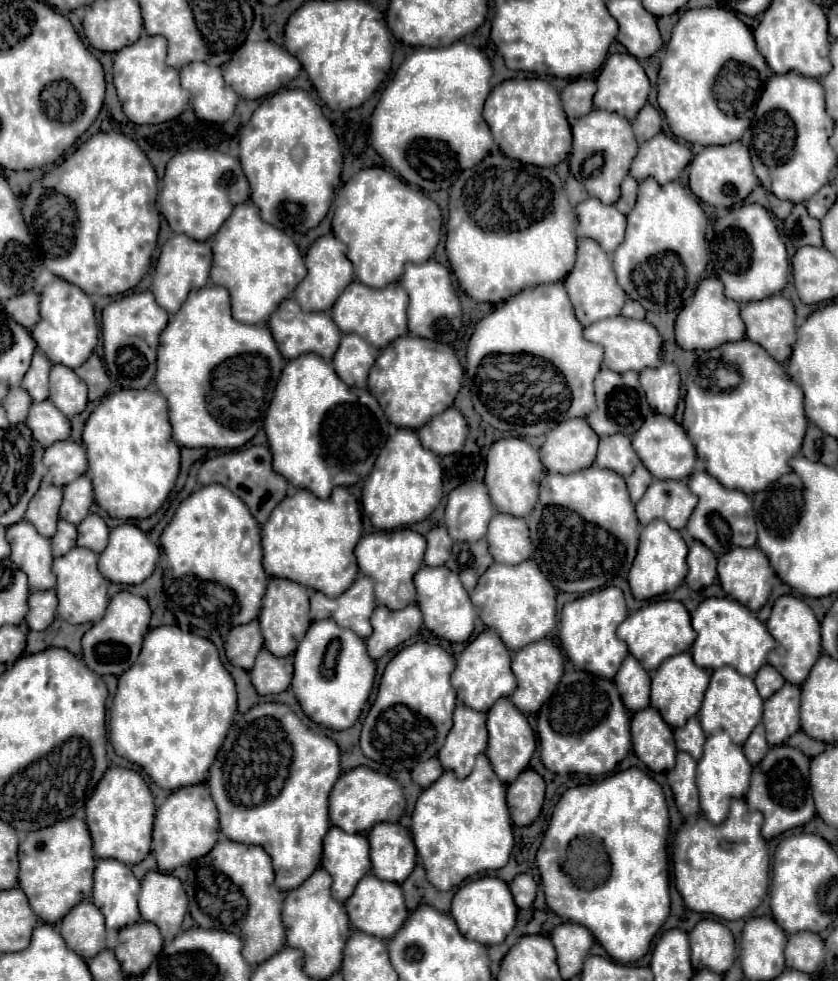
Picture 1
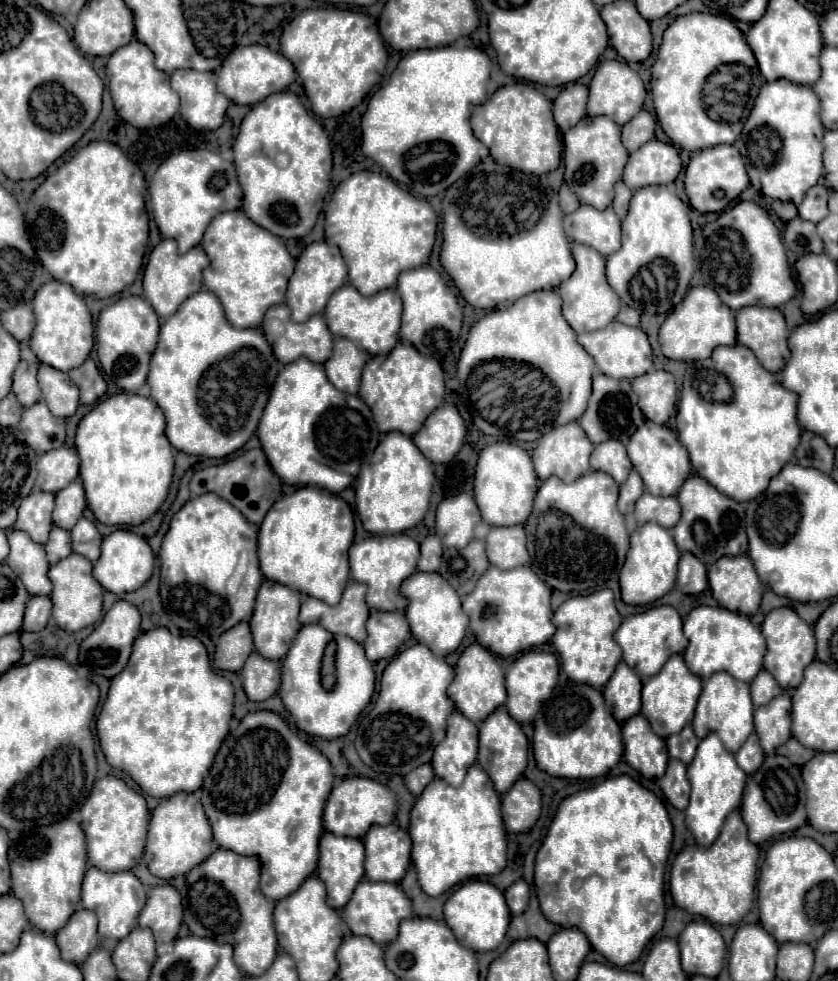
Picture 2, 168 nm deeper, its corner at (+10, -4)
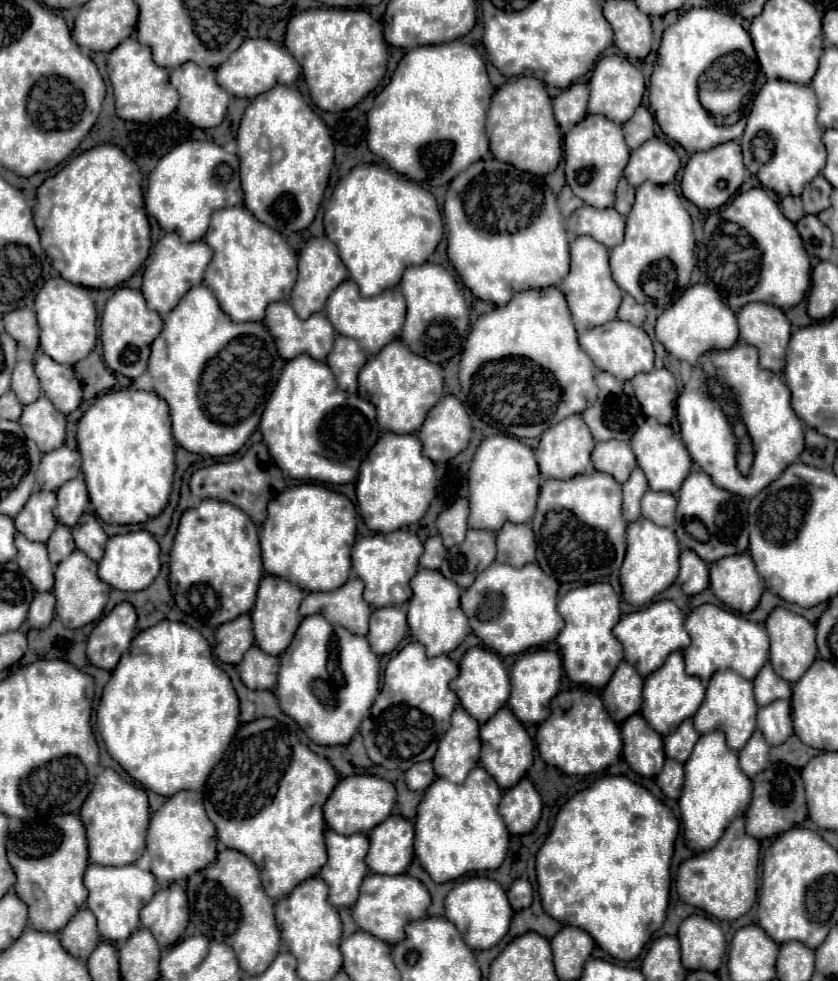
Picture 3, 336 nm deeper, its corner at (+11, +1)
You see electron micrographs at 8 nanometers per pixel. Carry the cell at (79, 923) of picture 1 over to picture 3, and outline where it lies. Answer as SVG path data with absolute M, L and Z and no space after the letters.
M83 906L67 924L67 928L63 928L61 944L71 956L79 960L87 960L89 954L95 950L95 946L99 944L97 920L87 906Z

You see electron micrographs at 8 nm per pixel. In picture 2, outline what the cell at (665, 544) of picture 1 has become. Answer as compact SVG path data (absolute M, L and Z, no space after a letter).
M646 523L638 527L630 535L630 551L628 551L624 569L620 571L622 601L628 605L647 605L664 597L674 587L678 559L680 559L680 553L668 529L656 523Z

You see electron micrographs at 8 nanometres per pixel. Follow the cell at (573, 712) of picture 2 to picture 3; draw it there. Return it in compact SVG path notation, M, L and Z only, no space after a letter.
M583 688L565 690L551 702L551 716L537 728L539 756L565 774L595 774L607 770L621 756L619 726L607 716L597 694Z

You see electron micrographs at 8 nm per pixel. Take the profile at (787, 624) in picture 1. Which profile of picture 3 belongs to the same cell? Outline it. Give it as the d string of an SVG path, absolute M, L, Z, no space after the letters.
M775 608L767 622L765 628L769 632L769 640L771 640L771 652L769 652L769 662L773 664L775 672L779 672L779 676L783 676L787 682L797 682L803 672L807 672L807 668L815 662L817 658L817 646L815 646L815 624L811 624L807 618L793 614L787 608Z

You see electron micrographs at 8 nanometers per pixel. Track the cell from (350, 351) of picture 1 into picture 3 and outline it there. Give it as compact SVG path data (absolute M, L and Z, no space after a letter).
M335 336L335 348L327 356L327 366L335 372L339 388L349 394L357 392L357 374L363 368L367 356L357 340L347 336Z

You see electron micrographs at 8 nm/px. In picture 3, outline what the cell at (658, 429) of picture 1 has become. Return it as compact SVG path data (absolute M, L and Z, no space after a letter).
M647 420L631 438L631 448L637 456L637 464L639 468L645 472L649 488L655 492L671 492L677 494L683 480L687 478L689 470L691 470L691 458L689 452L685 448L685 444L681 442L681 438L671 430L671 426L663 426L655 420Z

